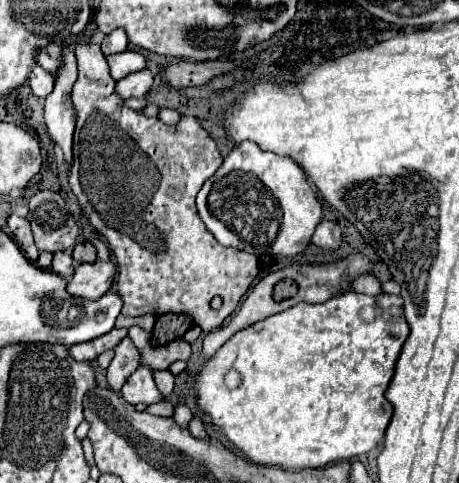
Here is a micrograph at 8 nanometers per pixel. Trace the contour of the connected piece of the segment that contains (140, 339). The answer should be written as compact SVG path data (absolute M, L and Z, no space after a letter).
M132 326L128 330L128 336L132 338L134 346L138 348L140 352L140 364L146 364L150 370L168 370L168 366L176 360L188 360L192 350L190 350L190 344L184 342L182 338L178 338L176 342L170 342L166 346L152 346L150 342L150 332L138 328L138 326Z

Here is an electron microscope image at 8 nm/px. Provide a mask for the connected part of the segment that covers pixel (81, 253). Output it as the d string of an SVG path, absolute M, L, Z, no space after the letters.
M80 242L80 244L74 246L72 256L74 256L74 260L78 264L82 264L82 262L94 262L96 260L96 248L90 242Z

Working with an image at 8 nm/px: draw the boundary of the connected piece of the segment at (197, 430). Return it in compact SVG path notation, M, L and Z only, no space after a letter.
M192 416L190 424L188 424L188 430L192 432L194 438L206 438L206 436L208 436L206 430L204 430L204 422L202 422L200 416Z

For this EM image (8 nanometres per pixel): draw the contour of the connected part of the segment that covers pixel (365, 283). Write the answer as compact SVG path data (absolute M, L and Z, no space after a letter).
M360 274L360 276L352 282L350 290L352 290L352 292L360 292L360 294L370 294L370 296L378 296L378 294L382 292L378 278L372 276L372 274Z

